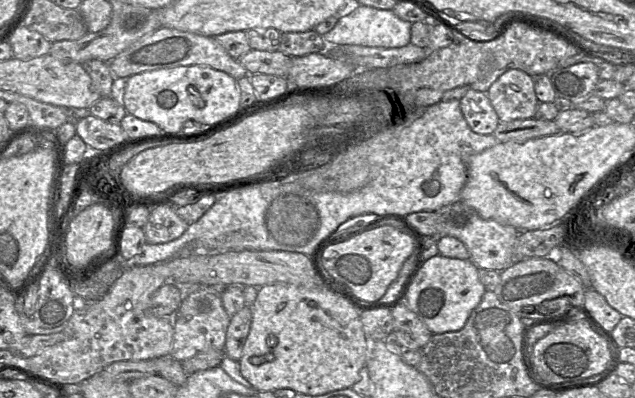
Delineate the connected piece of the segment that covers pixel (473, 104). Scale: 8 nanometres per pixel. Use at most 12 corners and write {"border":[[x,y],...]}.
{"border":[[487,92],[460,99],[468,126],[492,135],[500,123]]}

